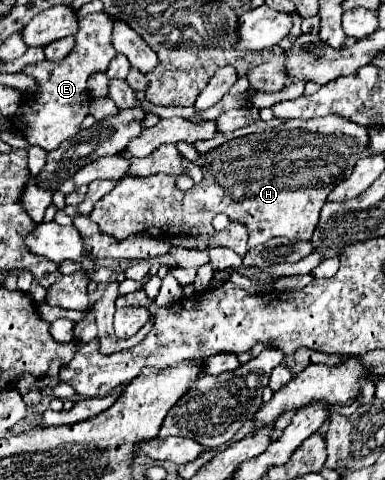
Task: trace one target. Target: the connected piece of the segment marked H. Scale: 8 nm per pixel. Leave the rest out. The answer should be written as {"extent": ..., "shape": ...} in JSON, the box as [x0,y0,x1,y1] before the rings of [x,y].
{"extent":[91,116,367,248],"shape":[[[341,116],[311,118],[311,120],[289,120],[285,126],[247,134],[225,142],[223,146],[207,152],[201,160],[201,170],[205,174],[203,182],[187,192],[175,188],[173,176],[129,176],[115,184],[115,188],[99,200],[91,212],[91,220],[99,226],[99,232],[111,234],[117,240],[129,234],[149,234],[149,236],[201,236],[213,232],[211,220],[217,214],[227,214],[231,222],[239,222],[249,232],[249,248],[257,248],[275,236],[311,240],[315,226],[319,222],[319,212],[325,204],[327,192],[335,188],[345,178],[345,172],[367,156],[367,128],[351,124]]]}

